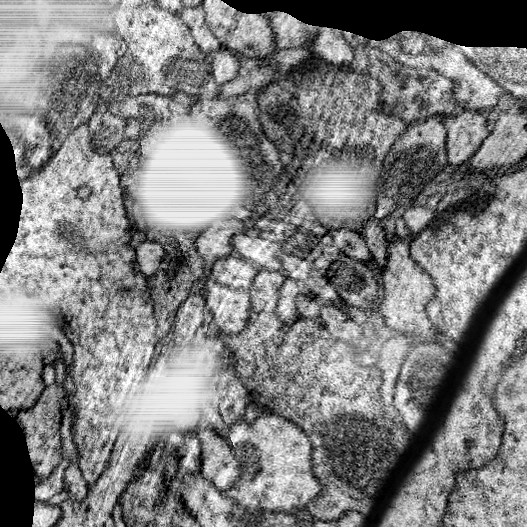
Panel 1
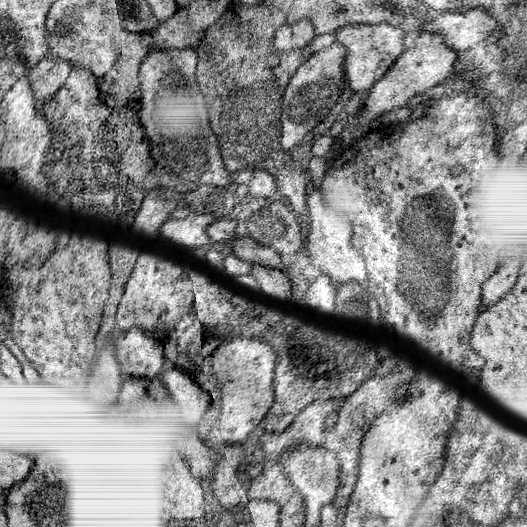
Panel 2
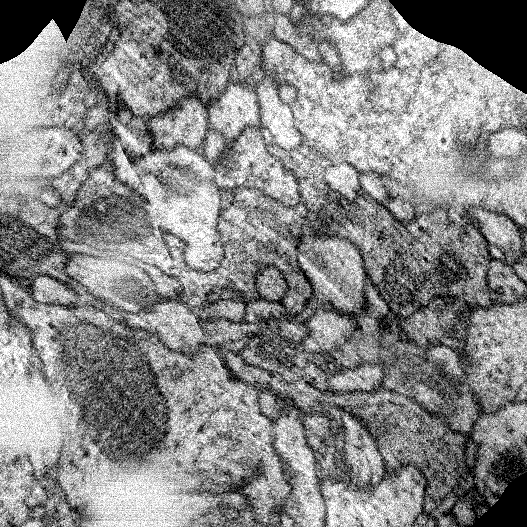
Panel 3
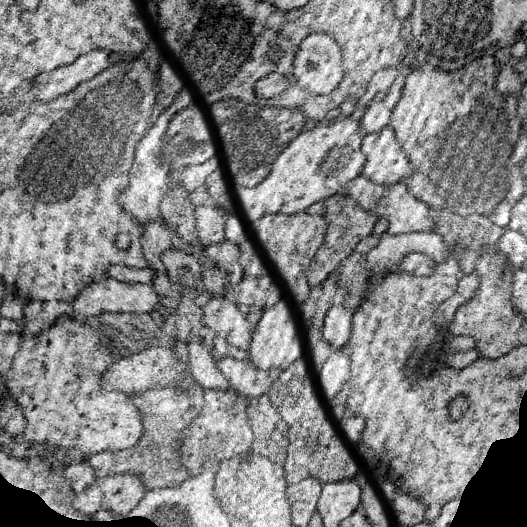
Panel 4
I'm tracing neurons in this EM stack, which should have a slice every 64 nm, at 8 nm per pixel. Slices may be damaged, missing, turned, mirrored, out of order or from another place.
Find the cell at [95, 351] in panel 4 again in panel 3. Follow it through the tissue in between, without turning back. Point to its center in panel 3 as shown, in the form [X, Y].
[360, 524]

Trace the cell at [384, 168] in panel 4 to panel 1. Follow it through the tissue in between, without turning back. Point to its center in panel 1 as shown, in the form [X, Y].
[218, 464]

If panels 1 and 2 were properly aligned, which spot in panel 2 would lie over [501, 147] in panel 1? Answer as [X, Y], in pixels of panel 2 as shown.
[423, 66]

